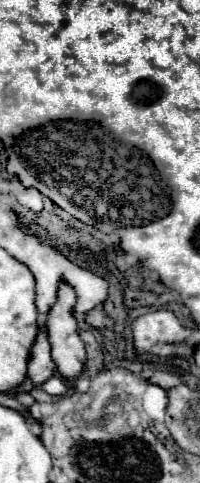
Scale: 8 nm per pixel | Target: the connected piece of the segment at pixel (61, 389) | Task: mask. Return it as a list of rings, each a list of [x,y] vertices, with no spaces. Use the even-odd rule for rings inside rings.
[[[56,375],[56,377],[48,379],[48,381],[42,385],[42,391],[48,393],[48,395],[56,395],[56,397],[60,397],[60,395],[64,395],[64,393],[68,391],[68,387],[66,387],[64,379],[60,379],[60,377]]]

